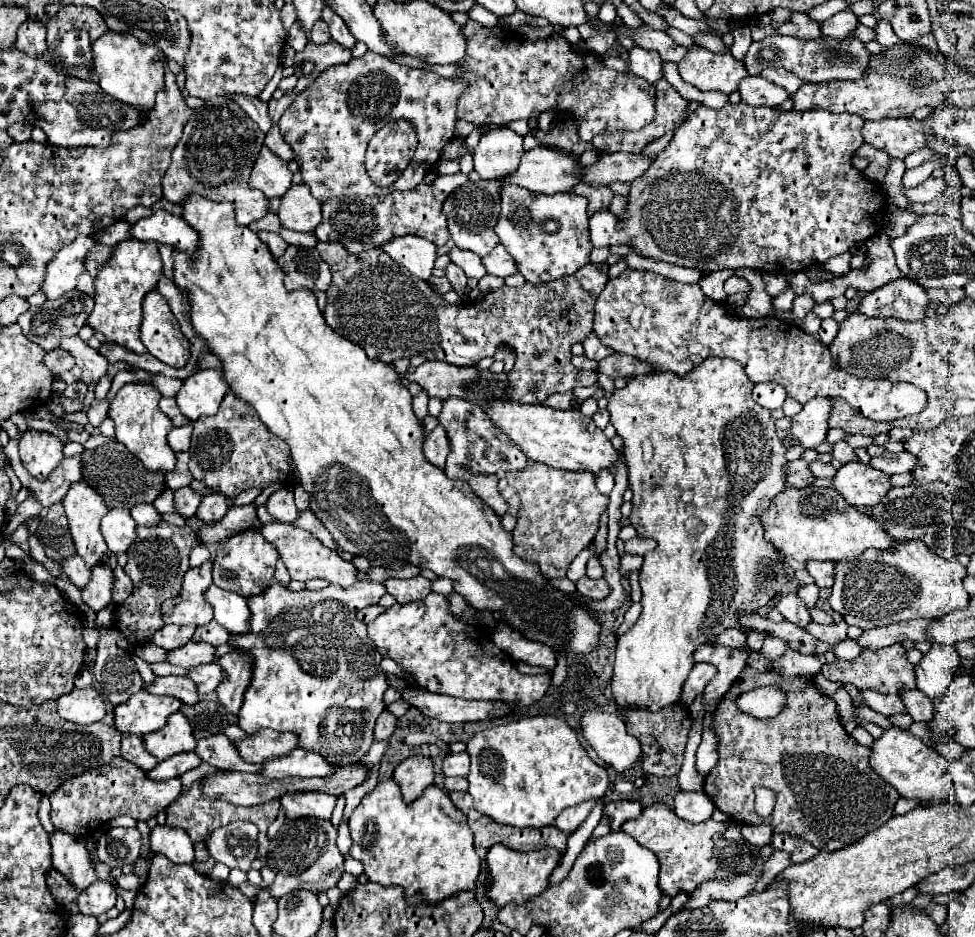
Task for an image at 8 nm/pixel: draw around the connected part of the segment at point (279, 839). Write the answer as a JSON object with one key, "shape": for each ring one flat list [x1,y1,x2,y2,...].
{"shape":[[303,817,295,821,287,819,279,829,279,835,271,841,269,853,265,857,265,863,269,863,269,867,275,871,275,881,273,885,269,885,269,893,275,899,279,899,293,889,309,889,313,893,321,893,335,887,341,875,345,873,343,869,345,857,339,853,335,839,337,831,325,819,317,817]]}

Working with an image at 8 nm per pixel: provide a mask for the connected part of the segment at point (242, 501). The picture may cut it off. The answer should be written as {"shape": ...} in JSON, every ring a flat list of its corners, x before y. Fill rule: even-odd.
{"shape":[[247,489,247,491,239,493,237,499,235,499,235,497,229,499,229,505,249,505,259,493,261,493,261,489]]}

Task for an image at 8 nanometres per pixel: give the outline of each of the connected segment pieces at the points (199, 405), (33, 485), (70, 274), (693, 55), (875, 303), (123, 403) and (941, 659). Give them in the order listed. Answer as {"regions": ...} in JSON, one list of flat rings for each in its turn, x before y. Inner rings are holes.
{"regions":[[[201,369,183,381,175,399,181,413,195,421,201,415,217,413,227,391,229,385,221,379,221,369]],[[17,437,11,439,3,449,5,453,9,455,9,461,11,461,11,467,13,471,17,473,19,481,23,487,31,489,37,499,41,501,43,507,51,507,53,503,61,501,63,495,67,493,69,485,75,483,75,481,81,481,81,455,75,455,75,457,65,457,57,469,53,469,53,473,49,475,47,481,37,481,33,479,27,469,21,465,21,459,19,459,19,453,17,453]],[[79,235,73,243,65,245,49,263,45,283,41,291,47,299,57,299,67,291,75,289,77,277,85,271,85,259,93,249,95,241,87,235]],[[691,47,689,55,679,63,681,79,699,91,721,91,725,95,737,91,737,85,747,71,731,53,719,55,703,47]],[[901,277,875,289,873,293,867,293,861,299,857,313,867,317,897,317,905,321,917,321,925,317,927,305,929,299,925,289,911,279]],[[127,383,111,401,109,417,115,423,115,437,133,455,137,455,149,471,169,471,175,467,175,453,167,443,167,433,173,429,171,419,159,409,161,393,151,383]],[[933,643,931,651,915,667,917,689,929,699,941,699,949,689,955,673,959,669,959,655,955,647]]]}

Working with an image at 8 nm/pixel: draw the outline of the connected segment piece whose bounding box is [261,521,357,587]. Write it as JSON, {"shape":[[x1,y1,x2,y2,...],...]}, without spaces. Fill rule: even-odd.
{"shape":[[271,521,267,525,261,527,261,535,273,543,279,551,279,557,283,559,291,579,297,581,309,581,309,579,325,579,333,585,341,585,341,587,351,587,357,581,357,569,353,567,353,563,343,561,333,549,325,547,317,537,313,537,309,531,299,529,291,523,279,523,279,521]]}

